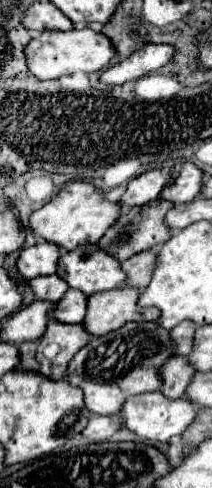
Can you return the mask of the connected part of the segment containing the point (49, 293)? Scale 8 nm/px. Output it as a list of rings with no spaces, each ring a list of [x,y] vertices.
[[[57,274],[33,278],[29,280],[29,286],[35,294],[35,300],[47,300],[47,302],[57,302],[69,288],[61,278],[57,278]]]

